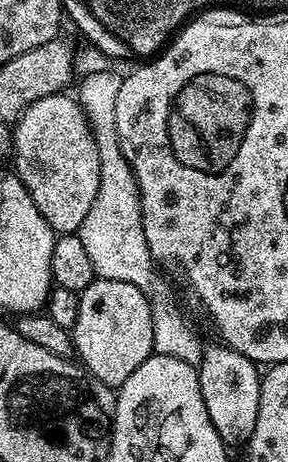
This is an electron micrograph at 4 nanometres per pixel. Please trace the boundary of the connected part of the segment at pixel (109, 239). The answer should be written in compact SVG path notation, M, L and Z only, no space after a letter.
M108 67L86 74L83 82L78 82L77 100L91 123L97 155L101 159L101 183L97 187L97 199L93 199L93 207L89 207L89 215L85 215L85 223L81 223L77 235L93 262L96 277L121 279L121 283L133 283L138 289L147 291L155 281L157 265L145 239L135 173L117 139L117 91L121 91L123 77L115 74L113 69Z

